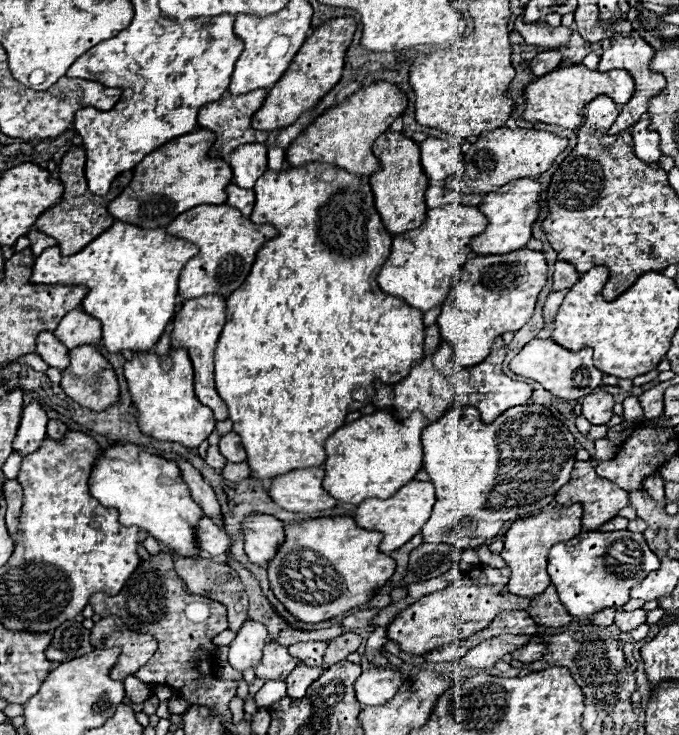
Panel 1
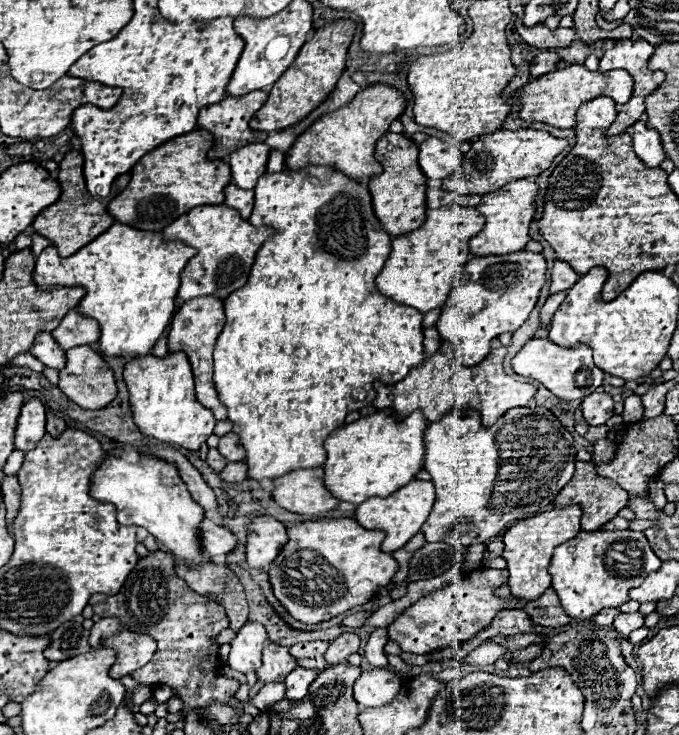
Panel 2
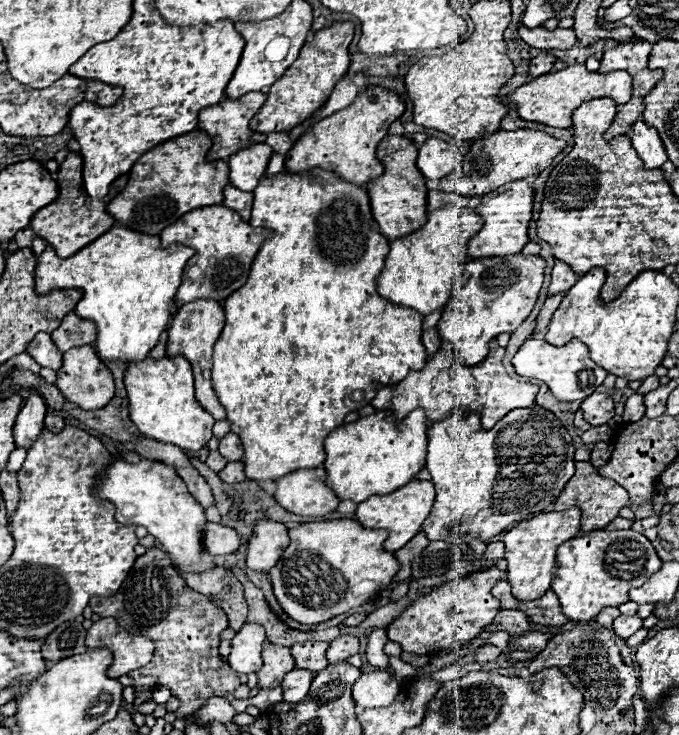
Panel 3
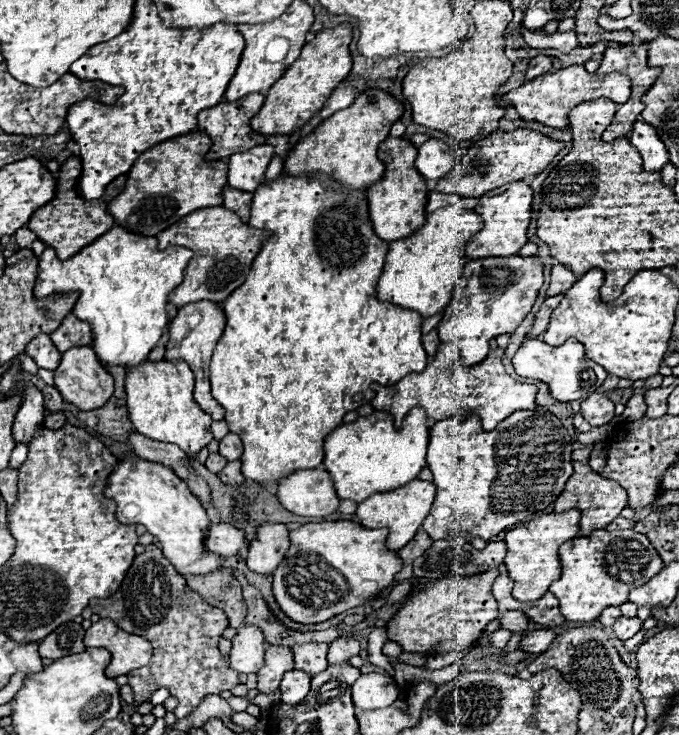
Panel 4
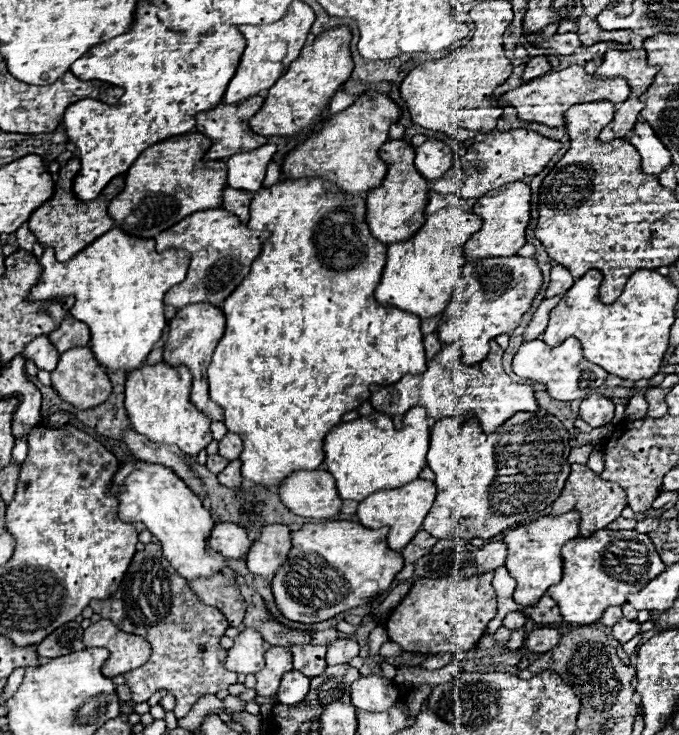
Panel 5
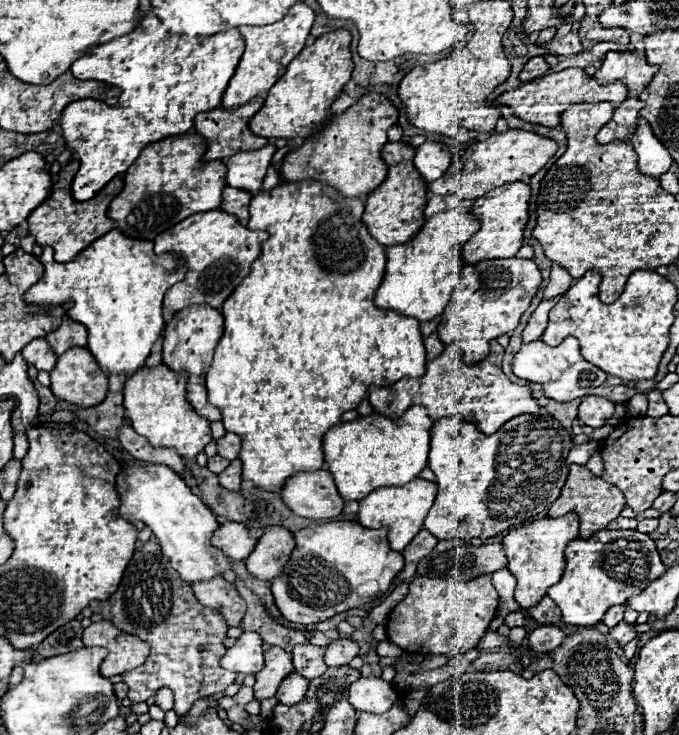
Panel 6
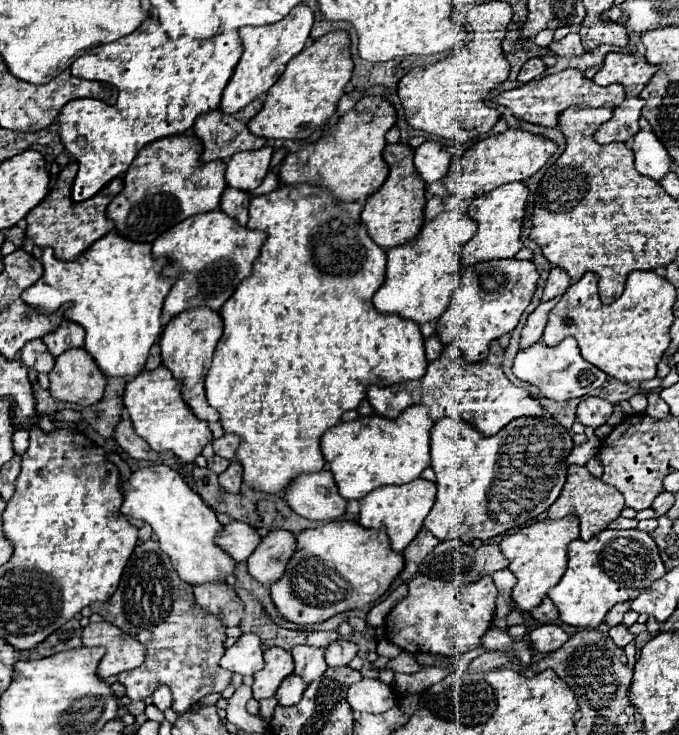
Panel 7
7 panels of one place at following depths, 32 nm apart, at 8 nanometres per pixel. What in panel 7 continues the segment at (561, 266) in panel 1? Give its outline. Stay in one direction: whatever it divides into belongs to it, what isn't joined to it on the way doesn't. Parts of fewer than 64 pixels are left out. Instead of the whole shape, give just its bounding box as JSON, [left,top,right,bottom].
[542,266,572,302]

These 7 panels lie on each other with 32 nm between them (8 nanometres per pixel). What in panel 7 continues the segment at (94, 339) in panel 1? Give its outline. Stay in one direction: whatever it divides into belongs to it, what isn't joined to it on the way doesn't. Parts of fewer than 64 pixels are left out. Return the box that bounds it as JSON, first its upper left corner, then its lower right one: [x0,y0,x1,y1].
[42,320,86,356]

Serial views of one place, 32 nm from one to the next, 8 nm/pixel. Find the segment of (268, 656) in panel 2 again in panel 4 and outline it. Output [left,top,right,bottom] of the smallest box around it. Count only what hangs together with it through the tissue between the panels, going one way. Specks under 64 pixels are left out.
[258,646,294,692]

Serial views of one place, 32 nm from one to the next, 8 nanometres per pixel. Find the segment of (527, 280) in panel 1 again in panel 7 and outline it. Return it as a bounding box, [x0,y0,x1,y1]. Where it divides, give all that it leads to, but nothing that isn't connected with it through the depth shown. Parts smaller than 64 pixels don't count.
[436,260,540,362]

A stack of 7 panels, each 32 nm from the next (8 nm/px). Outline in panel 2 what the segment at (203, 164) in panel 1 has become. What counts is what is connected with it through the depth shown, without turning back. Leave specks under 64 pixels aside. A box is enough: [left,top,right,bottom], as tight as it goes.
[108,130,230,230]

